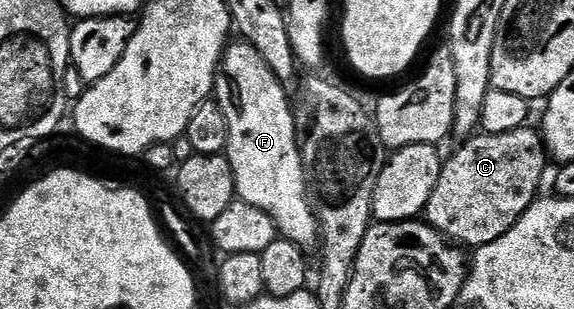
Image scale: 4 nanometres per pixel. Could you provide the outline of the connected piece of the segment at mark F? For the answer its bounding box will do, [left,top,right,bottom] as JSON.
[214,40,321,248]

